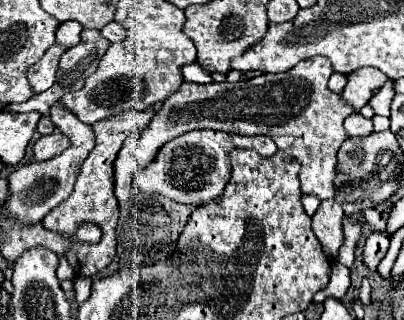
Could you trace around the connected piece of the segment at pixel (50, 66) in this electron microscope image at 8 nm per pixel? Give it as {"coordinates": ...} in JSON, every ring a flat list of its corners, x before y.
{"coordinates":[[54,44,52,48,48,48,48,52,34,64,28,68,28,82,32,86,34,94,40,94,44,90,48,90,54,84,56,78,56,68,58,68,58,60,60,56,66,52,66,48]]}

